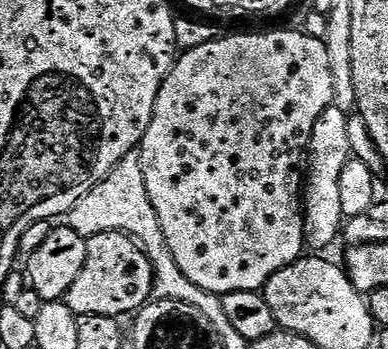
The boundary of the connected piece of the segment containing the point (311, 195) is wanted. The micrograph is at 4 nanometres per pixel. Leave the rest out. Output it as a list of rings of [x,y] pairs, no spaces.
[[[333,105],[326,108],[313,126],[308,148],[308,163],[304,179],[304,245],[313,252],[325,252],[340,235],[345,217],[341,210],[341,171],[351,159],[349,146],[348,113]]]

